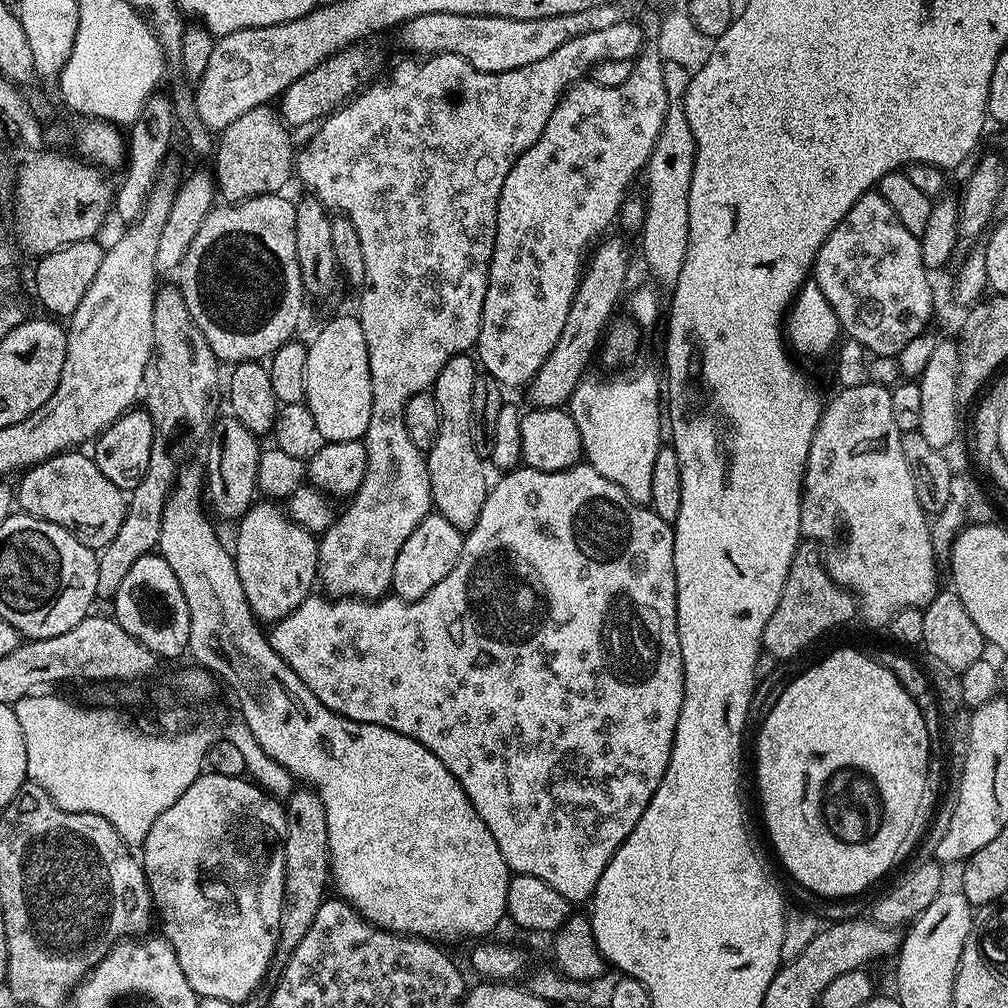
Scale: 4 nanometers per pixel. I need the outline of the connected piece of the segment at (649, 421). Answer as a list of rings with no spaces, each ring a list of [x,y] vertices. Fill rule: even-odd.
[[[636,368],[617,376],[585,375],[572,392],[566,410],[578,426],[584,447],[582,456],[602,478],[610,478],[636,504],[651,505],[650,482],[654,458],[662,446],[662,380],[652,368]]]

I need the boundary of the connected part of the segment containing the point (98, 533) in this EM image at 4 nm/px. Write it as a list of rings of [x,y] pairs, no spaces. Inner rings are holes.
[[[69,450],[34,464],[23,473],[24,476],[14,488],[14,500],[21,513],[38,516],[62,526],[78,542],[87,548],[99,550],[113,540],[126,518],[128,501],[125,489],[114,486],[102,470],[98,470],[91,455],[83,456],[83,451]]]

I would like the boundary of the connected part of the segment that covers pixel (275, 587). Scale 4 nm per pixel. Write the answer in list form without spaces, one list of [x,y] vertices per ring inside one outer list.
[[[264,502],[268,504],[260,503],[253,503],[250,511],[241,516],[238,521],[240,529],[236,532],[234,559],[238,570],[238,578],[242,578],[242,590],[246,594],[246,602],[250,606],[252,615],[256,617],[257,621],[271,626],[277,620],[290,615],[313,591],[318,580],[316,563],[318,562],[320,545],[317,537],[301,524],[294,523],[283,507],[272,502]]]

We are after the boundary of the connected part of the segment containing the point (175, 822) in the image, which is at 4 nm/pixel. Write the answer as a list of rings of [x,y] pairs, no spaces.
[[[205,771],[190,787],[182,793],[182,798],[174,802],[167,810],[162,810],[158,818],[154,818],[154,826],[150,826],[150,834],[146,834],[146,842],[142,846],[142,863],[144,877],[148,880],[148,888],[152,891],[152,902],[158,913],[158,924],[161,924],[162,935],[167,940],[178,958],[178,966],[182,966],[182,974],[186,974],[186,982],[195,990],[197,997],[209,1000],[218,998],[229,1006],[243,1005],[257,995],[256,987],[264,980],[268,967],[272,964],[280,943],[280,923],[284,909],[284,831],[286,818],[284,804],[269,796],[259,784],[248,778],[226,778],[222,774]]]

